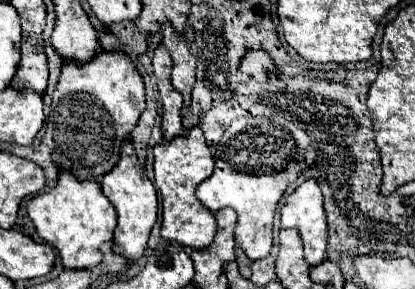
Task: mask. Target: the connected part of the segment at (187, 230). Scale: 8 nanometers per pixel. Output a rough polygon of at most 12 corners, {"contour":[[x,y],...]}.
{"contour":[[199,127],[155,145],[161,235],[189,249],[213,241],[195,197],[215,159]]}

